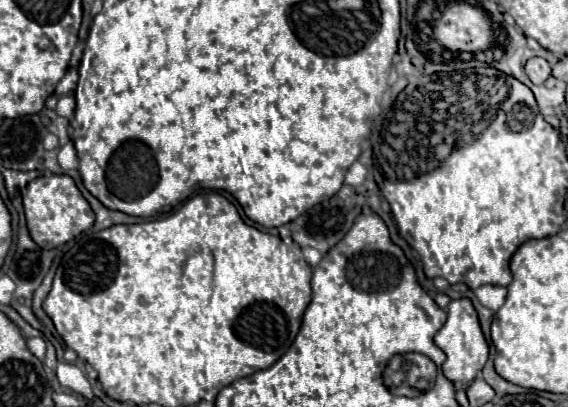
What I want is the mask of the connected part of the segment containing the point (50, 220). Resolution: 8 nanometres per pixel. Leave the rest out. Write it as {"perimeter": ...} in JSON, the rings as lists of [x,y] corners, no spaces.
{"perimeter":[[[50,175],[30,181],[24,195],[24,211],[30,237],[42,249],[52,249],[60,243],[66,243],[94,225],[94,213],[70,175]]]}

